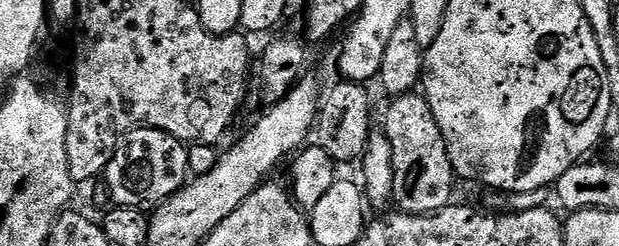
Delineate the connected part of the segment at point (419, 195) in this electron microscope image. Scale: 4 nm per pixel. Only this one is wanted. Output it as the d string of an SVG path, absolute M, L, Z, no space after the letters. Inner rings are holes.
M420 92L405 93L388 103L383 128L393 152L393 201L402 213L420 217L436 215L454 200L455 174L443 131L439 131L439 123L435 121L429 101Z

